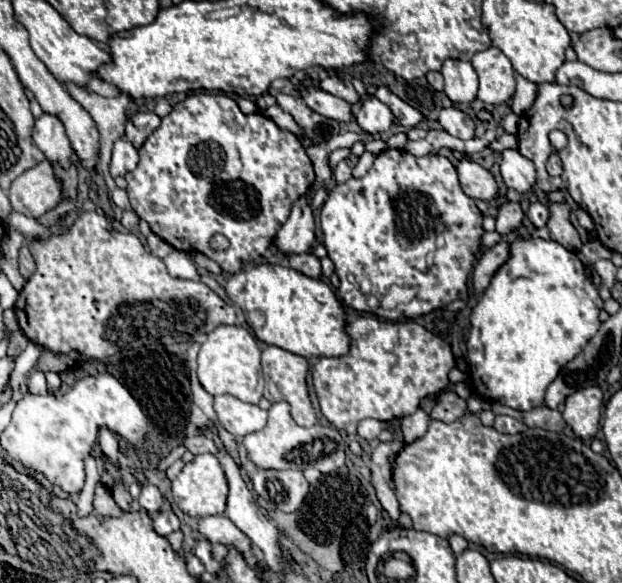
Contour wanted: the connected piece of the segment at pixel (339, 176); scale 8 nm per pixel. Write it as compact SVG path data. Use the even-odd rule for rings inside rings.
M350 155L346 161L340 161L338 167L334 169L334 181L336 181L336 183L348 181L348 179L352 177L352 169L354 169L356 163L358 163L358 157L356 157L356 155Z

